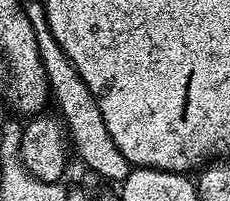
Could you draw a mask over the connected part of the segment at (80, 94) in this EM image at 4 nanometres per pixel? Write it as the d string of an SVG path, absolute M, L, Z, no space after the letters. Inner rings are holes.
M77 70L73 75L47 75L47 79L54 104L59 105L62 118L69 122L70 132L72 134L75 132L78 157L95 174L110 179L115 185L121 185L130 173L131 164L127 161L127 157L123 157L123 153L119 153L119 149L111 141L111 135L107 133L102 114L99 113L98 103L90 89L88 89L86 82L79 77Z

